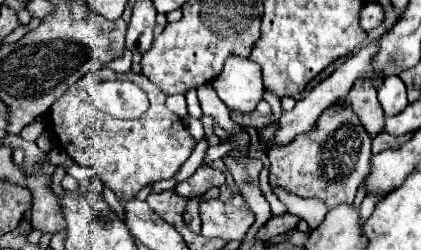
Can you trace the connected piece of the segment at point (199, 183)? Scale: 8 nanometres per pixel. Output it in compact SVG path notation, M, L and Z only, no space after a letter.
M200 165L200 169L186 181L176 185L176 193L178 195L186 195L186 197L194 197L198 193L206 193L210 187L220 187L224 185L224 173L212 169L210 165Z

